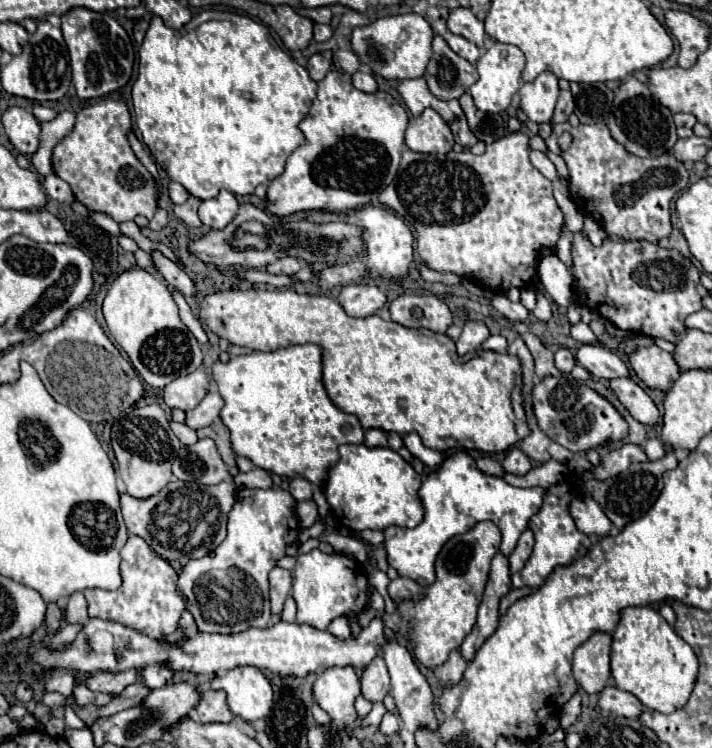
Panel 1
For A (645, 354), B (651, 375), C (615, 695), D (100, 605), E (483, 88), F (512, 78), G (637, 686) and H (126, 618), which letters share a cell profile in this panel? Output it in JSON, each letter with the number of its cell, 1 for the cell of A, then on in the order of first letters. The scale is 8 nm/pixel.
{"A":1,"B":1,"C":2,"D":3,"E":4,"F":4,"G":5,"H":3}

